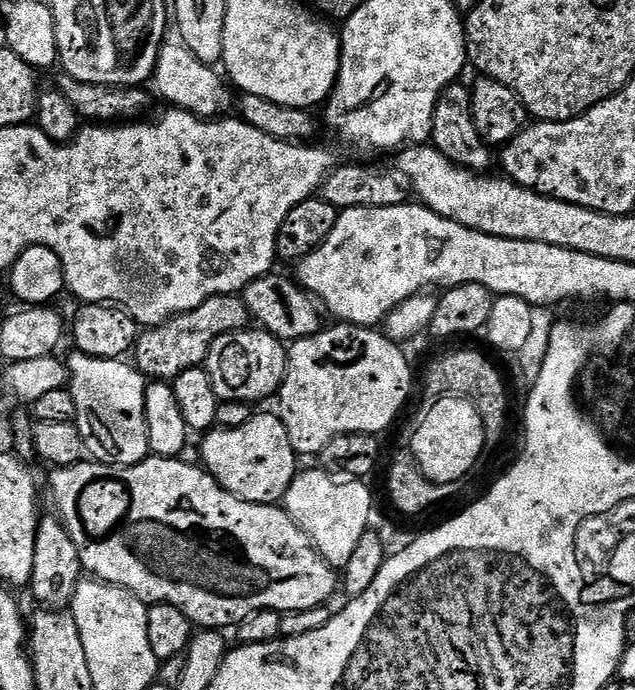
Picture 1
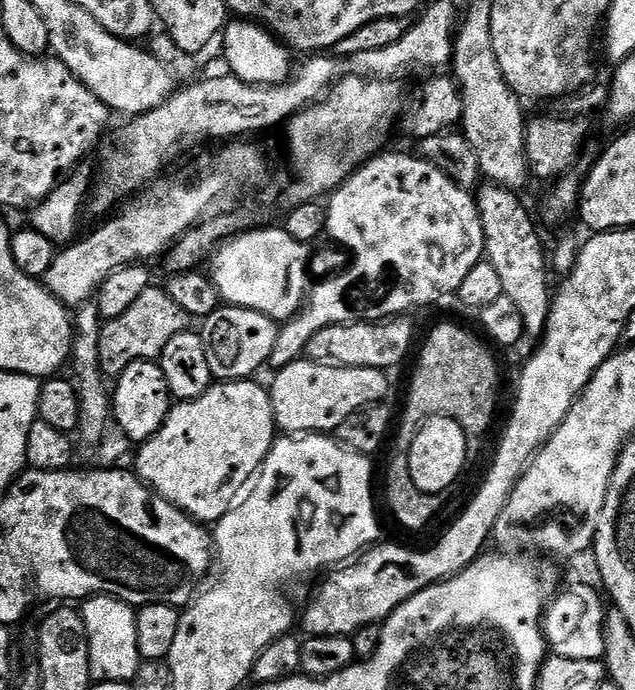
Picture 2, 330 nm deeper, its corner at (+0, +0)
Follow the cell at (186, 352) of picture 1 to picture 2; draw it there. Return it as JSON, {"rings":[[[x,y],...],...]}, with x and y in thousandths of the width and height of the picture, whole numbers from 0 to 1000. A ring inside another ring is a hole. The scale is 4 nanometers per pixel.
{"rings":[[[241,414],[211,436],[211,443],[187,461],[162,465],[159,478],[159,536],[165,546],[181,548],[213,522],[250,523],[255,507],[268,497],[268,490],[298,480],[299,461],[274,432],[257,416]]]}

